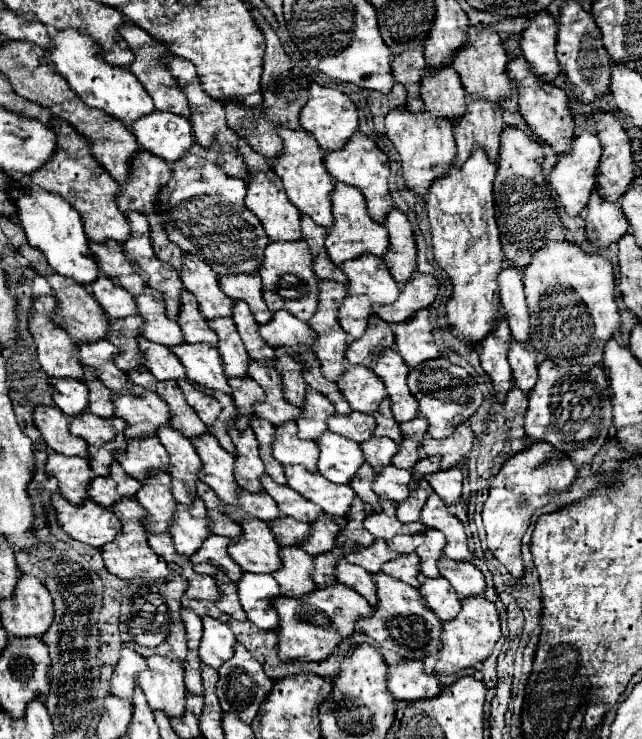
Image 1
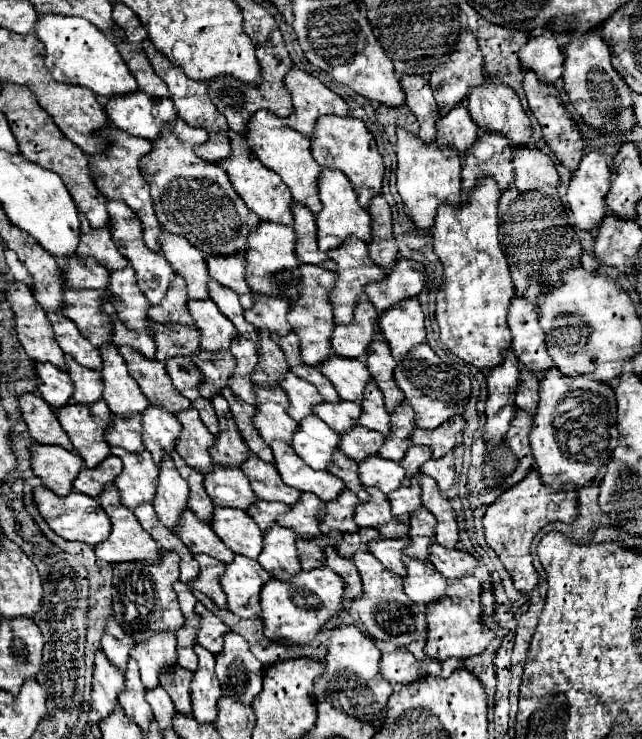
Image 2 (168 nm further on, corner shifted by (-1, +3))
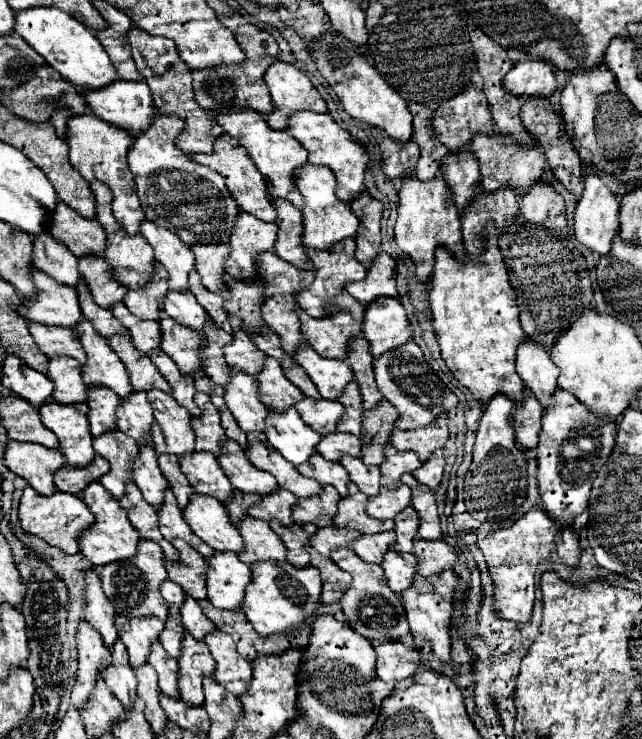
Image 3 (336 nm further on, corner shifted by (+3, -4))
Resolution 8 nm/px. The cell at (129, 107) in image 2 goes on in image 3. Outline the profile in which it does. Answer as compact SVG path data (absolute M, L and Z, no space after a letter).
M117 79L117 83L113 83L113 87L101 87L101 91L85 91L85 101L89 103L91 111L99 119L103 119L103 121L107 121L119 129L125 129L131 135L145 131L153 121L155 105L153 105L149 87L143 81Z

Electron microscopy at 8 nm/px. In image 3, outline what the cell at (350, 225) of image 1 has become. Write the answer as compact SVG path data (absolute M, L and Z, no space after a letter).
M305 163L293 171L295 183L305 199L305 207L301 207L303 213L303 245L305 247L315 247L315 249L325 249L335 243L339 243L345 237L353 237L359 227L359 219L351 213L347 203L341 203L335 197L335 175L329 171L329 167L313 167L311 163Z

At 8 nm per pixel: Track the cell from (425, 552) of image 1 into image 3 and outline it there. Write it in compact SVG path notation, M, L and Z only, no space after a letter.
M405 507L405 511L397 513L397 517L395 517L397 539L395 539L391 549L397 553L411 553L413 539L417 535L417 527L419 527L419 517L417 517L417 511L413 507Z

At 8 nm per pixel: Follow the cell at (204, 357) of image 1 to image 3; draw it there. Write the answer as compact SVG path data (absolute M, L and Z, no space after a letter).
M117 303L117 307L113 307L111 313L123 323L123 327L129 327L131 341L135 343L135 347L141 353L147 353L147 351L159 347L161 329L159 329L157 321L153 321L153 319L137 319L135 315L131 315L131 311L123 303Z

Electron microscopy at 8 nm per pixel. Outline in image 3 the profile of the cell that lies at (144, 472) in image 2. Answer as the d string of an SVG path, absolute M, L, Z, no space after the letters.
M117 429L117 431L109 431L109 435L101 435L101 439L93 439L93 449L95 453L103 455L111 465L109 473L103 475L99 483L115 499L121 499L125 495L125 481L131 479L129 465L139 453L137 443L133 443L133 439L129 439Z

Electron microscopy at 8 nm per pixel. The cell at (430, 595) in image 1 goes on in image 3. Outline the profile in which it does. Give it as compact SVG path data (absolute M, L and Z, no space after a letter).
M387 551L381 567L391 591L401 593L413 583L413 575L417 573L417 559L411 553Z

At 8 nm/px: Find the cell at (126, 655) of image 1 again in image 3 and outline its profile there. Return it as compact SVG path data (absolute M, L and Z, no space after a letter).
M87 567L83 571L85 571L85 591L83 591L85 611L83 611L83 617L103 635L105 645L113 647L113 643L117 639L117 627L113 623L115 609L109 603L105 591L101 587L99 575L91 567Z

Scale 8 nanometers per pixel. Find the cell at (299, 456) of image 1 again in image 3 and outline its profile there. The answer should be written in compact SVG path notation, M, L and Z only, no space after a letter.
M231 367L229 383L225 385L225 403L245 433L265 429L267 409L257 397L255 377Z

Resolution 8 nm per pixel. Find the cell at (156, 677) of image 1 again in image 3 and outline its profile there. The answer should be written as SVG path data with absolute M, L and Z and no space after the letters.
M115 615L115 625L127 645L131 667L139 669L147 661L151 643L157 641L159 633L163 631L161 619L153 619L153 615L147 615L145 619L127 619L125 615Z

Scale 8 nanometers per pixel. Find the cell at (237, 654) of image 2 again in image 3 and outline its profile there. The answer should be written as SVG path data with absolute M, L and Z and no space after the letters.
M215 629L205 637L205 643L215 659L215 679L235 697L245 693L251 681L251 663L239 655L233 639L225 631Z

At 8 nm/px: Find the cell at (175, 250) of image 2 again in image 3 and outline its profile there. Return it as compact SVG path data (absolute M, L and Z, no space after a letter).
M147 219L141 221L139 231L153 247L155 261L167 269L169 289L185 289L187 275L195 267L193 251L175 233L171 233L165 227L159 227L155 223L149 223Z

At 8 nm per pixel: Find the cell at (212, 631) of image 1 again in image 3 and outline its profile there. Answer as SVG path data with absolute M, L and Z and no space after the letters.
M185 595L183 607L181 607L181 617L183 617L183 627L185 627L195 639L199 639L199 641L203 641L207 633L215 631L213 621L209 621L209 619L203 615L199 603L197 603L191 595Z

